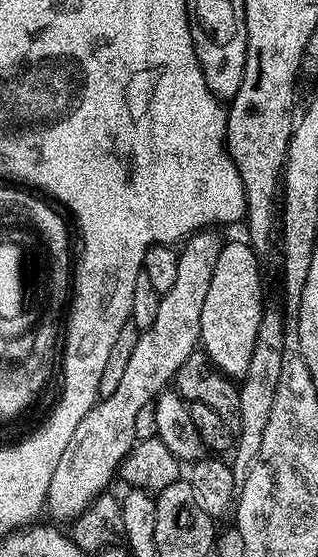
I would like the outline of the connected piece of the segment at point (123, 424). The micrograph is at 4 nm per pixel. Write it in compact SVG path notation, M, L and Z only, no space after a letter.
M218 230L194 232L182 244L173 289L159 296L157 317L149 329L139 333L139 340L137 345L133 345L133 354L125 365L125 374L116 391L110 397L99 399L89 413L81 417L69 445L65 445L65 453L61 453L61 461L57 461L57 470L53 472L53 481L49 481L45 508L46 514L56 519L52 519L56 524L70 524L111 487L111 478L116 478L123 458L137 442L133 433L137 413L143 407L152 406L151 398L161 394L163 386L174 380L177 369L185 365L189 356L196 354L200 346L201 305L205 305L205 293L209 293L209 280L213 278L213 265L217 265L217 253L221 253L225 242L224 236L215 231Z

